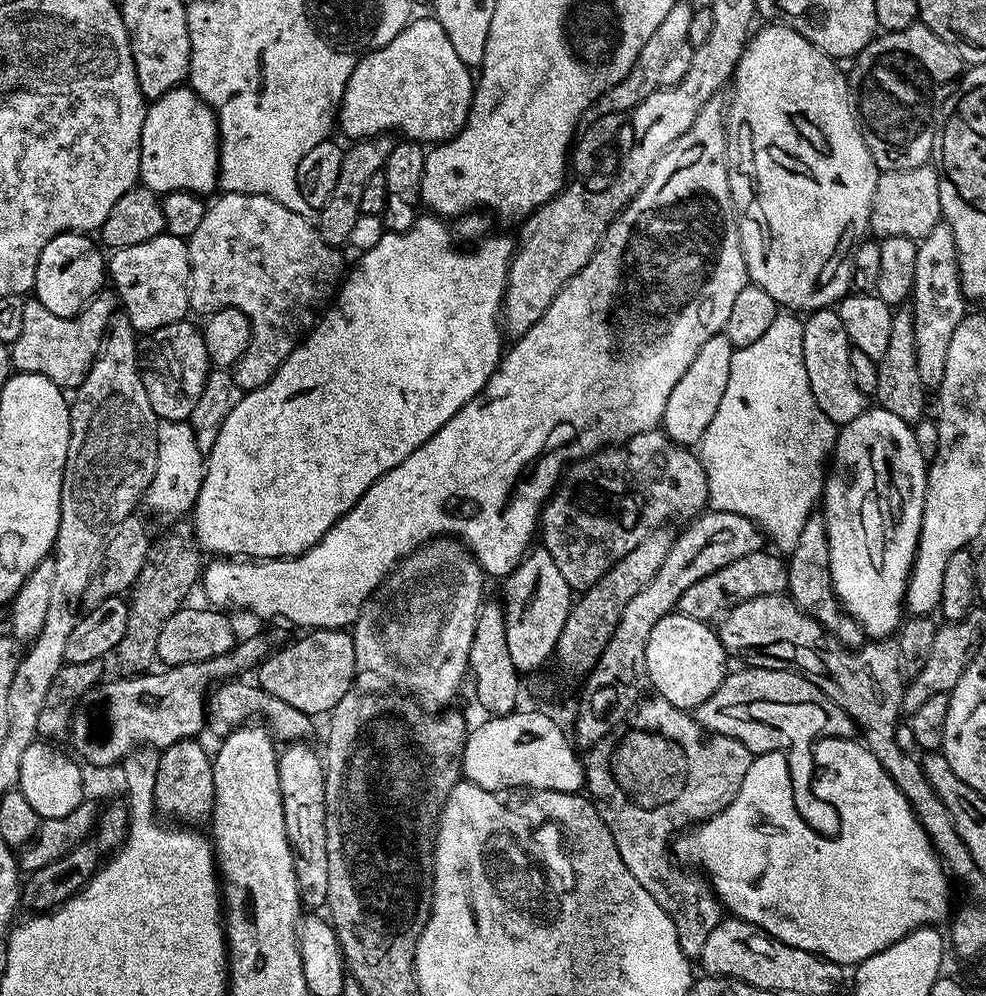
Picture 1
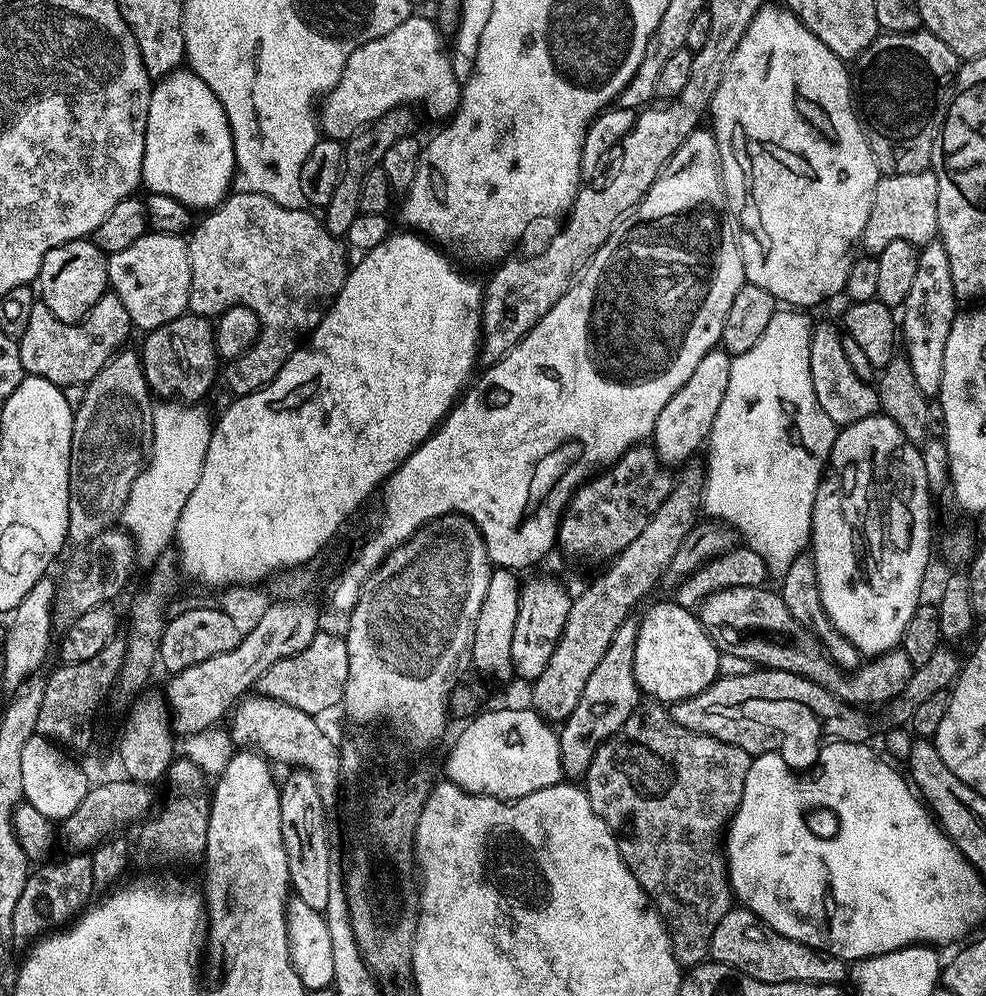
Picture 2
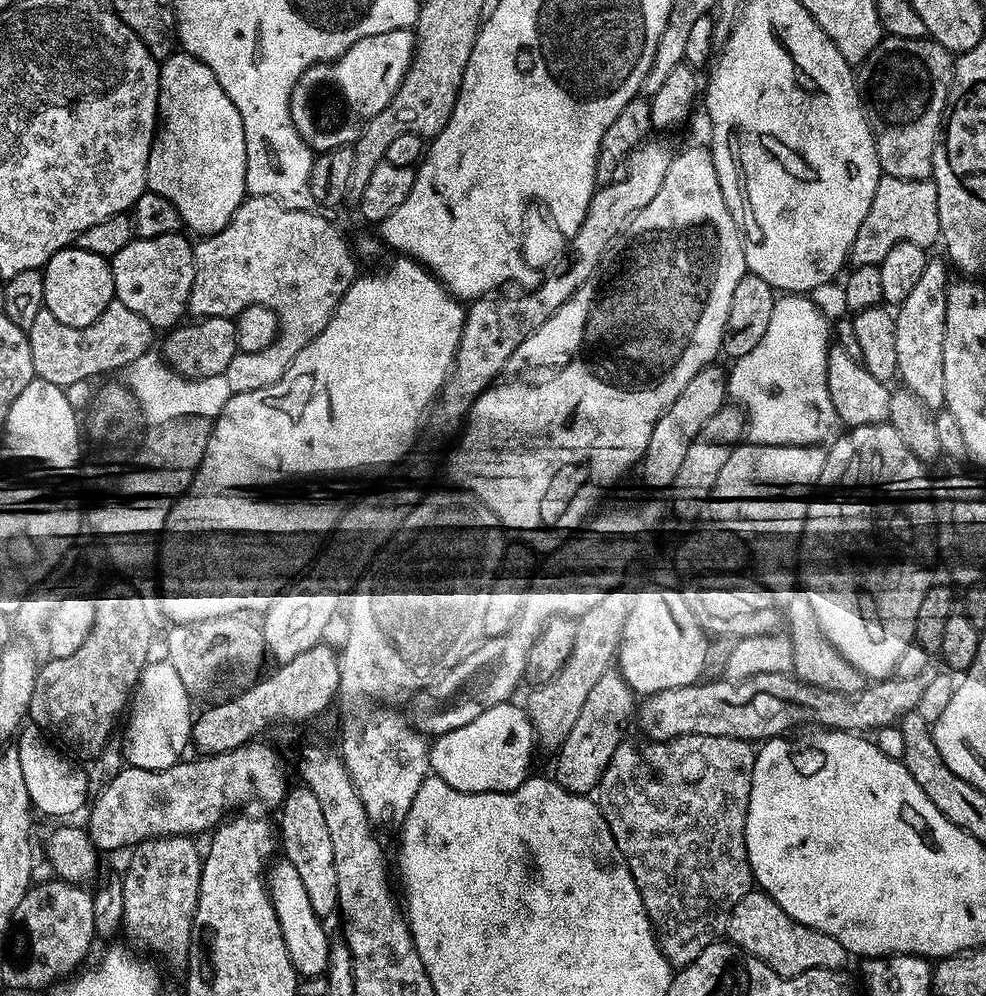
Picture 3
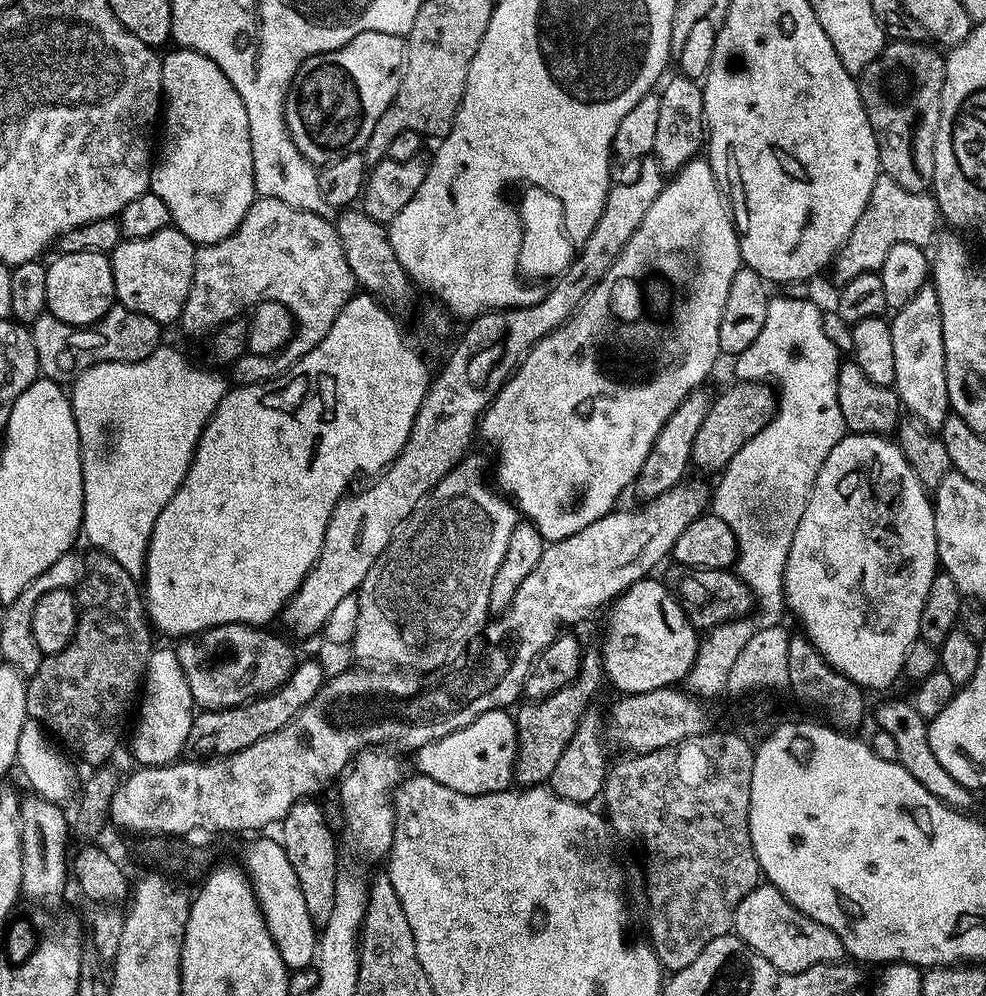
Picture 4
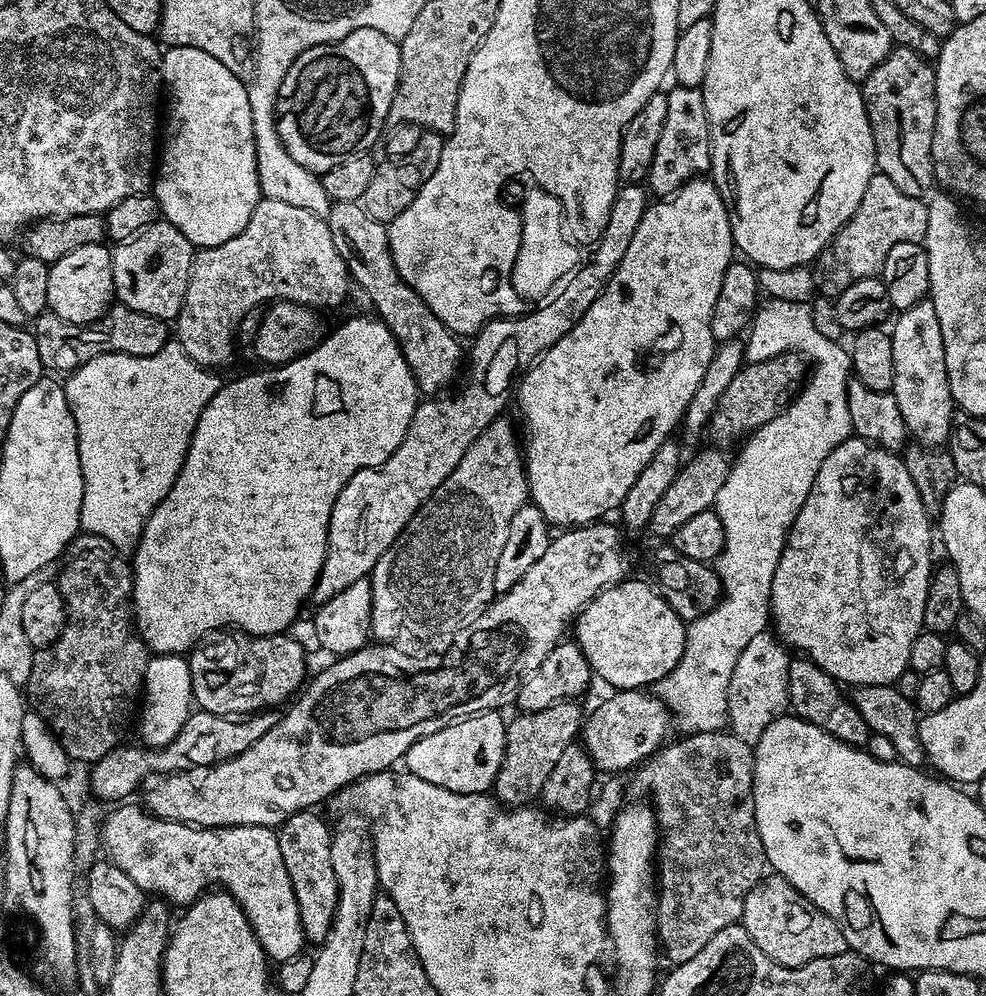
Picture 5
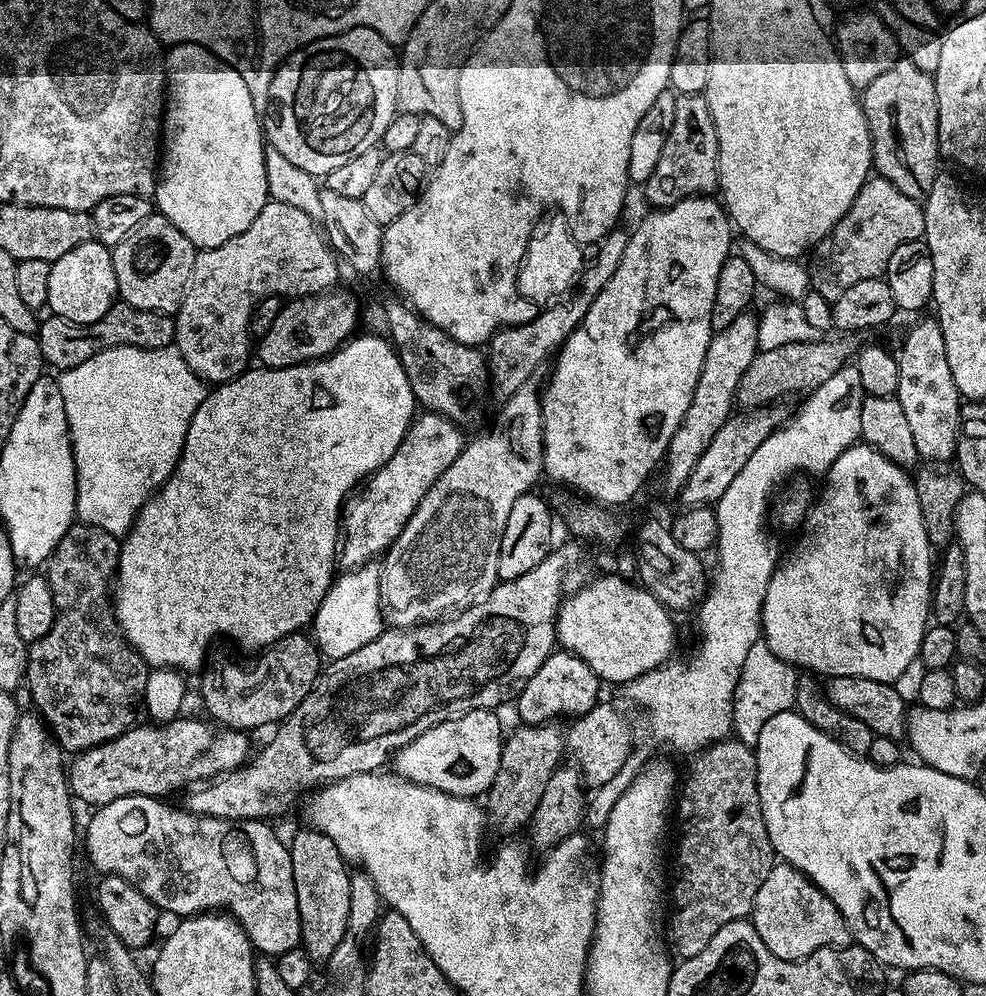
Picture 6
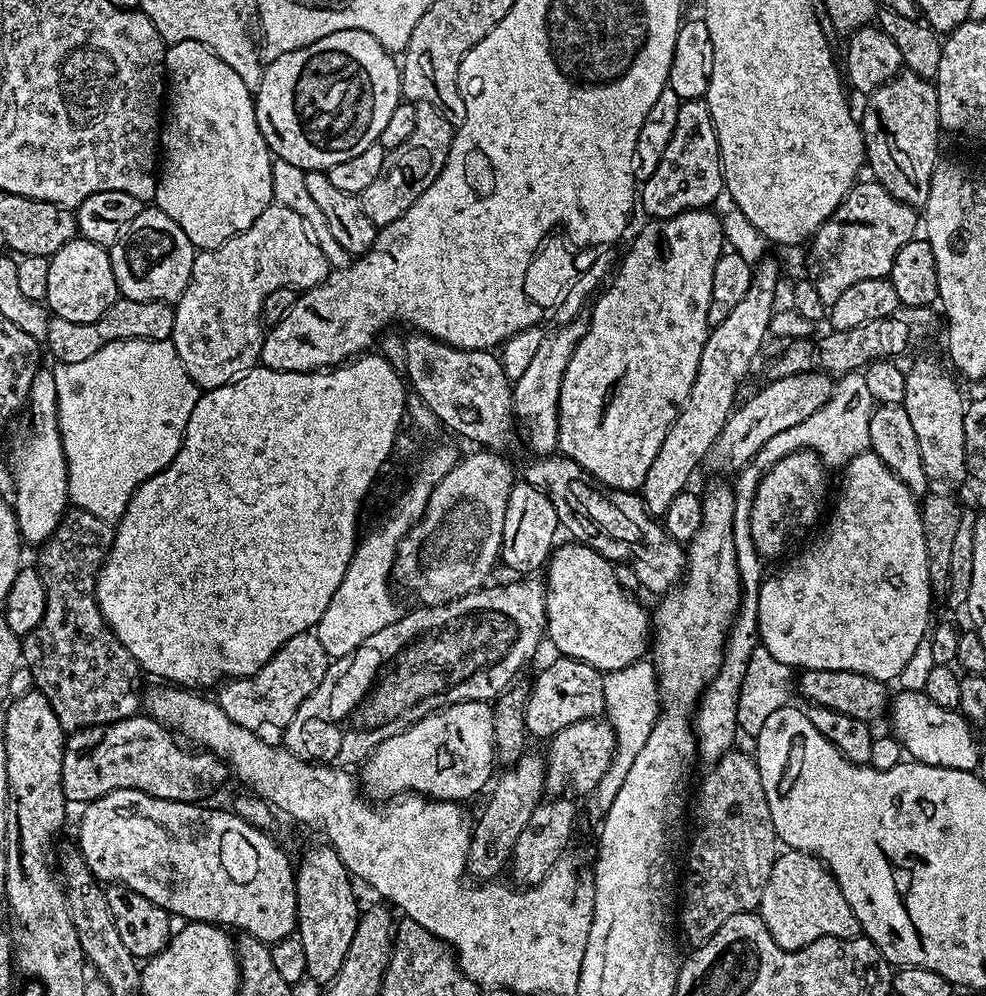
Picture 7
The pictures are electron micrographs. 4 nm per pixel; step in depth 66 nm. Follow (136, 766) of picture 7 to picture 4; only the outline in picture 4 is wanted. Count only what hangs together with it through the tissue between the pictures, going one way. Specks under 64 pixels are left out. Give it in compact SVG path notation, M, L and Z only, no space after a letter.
M301 659L278 690L259 696L248 704L239 704L237 708L197 711L192 717L187 751L193 752L196 758L219 758L246 750L246 746L254 746L254 742L289 724L312 701L314 694L318 694L325 679L326 671L318 661Z

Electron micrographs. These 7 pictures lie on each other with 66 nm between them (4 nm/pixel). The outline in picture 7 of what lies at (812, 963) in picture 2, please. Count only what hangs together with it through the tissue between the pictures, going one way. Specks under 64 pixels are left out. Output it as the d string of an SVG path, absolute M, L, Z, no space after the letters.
M784 850L777 855L770 878L762 890L758 914L762 922L766 922L766 930L770 930L770 938L774 938L774 942L778 942L778 946L787 952L804 948L818 938L829 936L848 940L851 936L861 935L860 923L854 918L854 912L850 910L836 879L819 858L805 852Z

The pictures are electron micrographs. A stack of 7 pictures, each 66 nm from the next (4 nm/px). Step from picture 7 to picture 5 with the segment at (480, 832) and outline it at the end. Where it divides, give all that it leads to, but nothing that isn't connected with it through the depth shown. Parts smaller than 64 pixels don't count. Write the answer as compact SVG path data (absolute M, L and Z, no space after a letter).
M563 700L561 704L546 706L546 710L520 712L513 720L507 721L504 730L504 757L494 785L495 799L501 804L509 808L519 808L531 805L539 797L562 750L566 750L566 746L570 746L581 735L586 712L578 705L579 703Z

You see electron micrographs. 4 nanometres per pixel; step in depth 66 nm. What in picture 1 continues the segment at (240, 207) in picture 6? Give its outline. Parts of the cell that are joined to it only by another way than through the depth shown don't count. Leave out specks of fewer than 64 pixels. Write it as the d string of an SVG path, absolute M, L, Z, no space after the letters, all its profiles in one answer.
M181 86L170 90L159 99L147 105L142 122L142 142L140 143L140 179L143 187L157 194L182 190L197 194L215 193L220 175L220 128L216 124L216 114L208 103L191 87Z

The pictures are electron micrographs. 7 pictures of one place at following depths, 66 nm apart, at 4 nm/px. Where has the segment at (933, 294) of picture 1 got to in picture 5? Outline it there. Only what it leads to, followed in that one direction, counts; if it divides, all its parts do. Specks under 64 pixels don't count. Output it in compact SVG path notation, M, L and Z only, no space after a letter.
M925 298L895 318L896 325L890 328L894 346L894 386L891 394L898 402L898 410L902 410L902 422L906 422L909 437L915 443L923 444L926 448L947 445L954 427L954 405L950 394L950 378L946 378L946 350L942 346L942 326L938 314L931 299Z

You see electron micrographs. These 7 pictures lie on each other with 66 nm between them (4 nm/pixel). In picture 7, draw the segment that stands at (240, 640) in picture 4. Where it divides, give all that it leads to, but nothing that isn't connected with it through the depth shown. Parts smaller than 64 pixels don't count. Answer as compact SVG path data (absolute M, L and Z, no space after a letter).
M315 631L294 634L294 638L283 644L262 670L252 676L237 676L221 683L218 703L226 718L238 722L238 726L253 730L264 730L264 727L283 730L294 714L298 714L298 706L318 690L322 678L326 678L329 663L330 657L322 650L322 642L318 642Z

